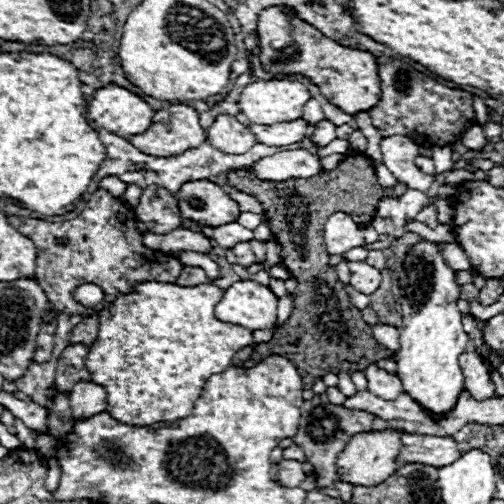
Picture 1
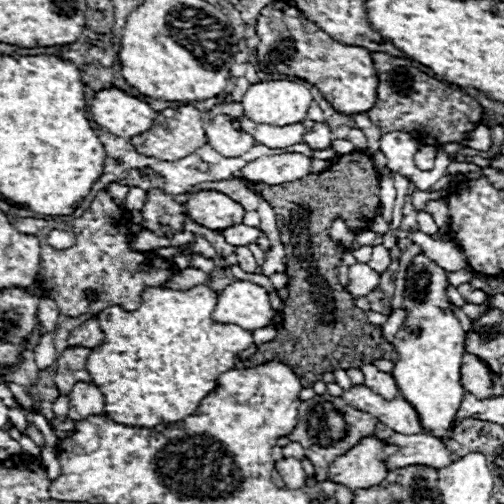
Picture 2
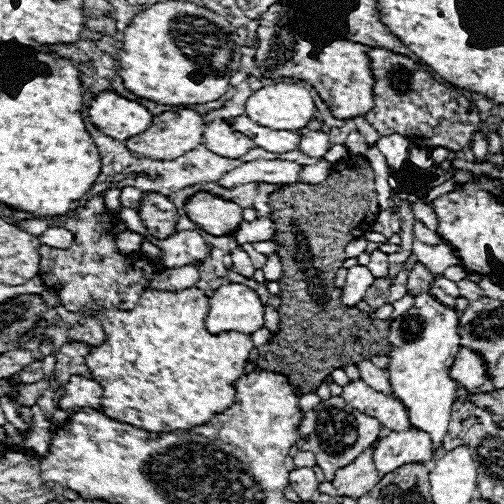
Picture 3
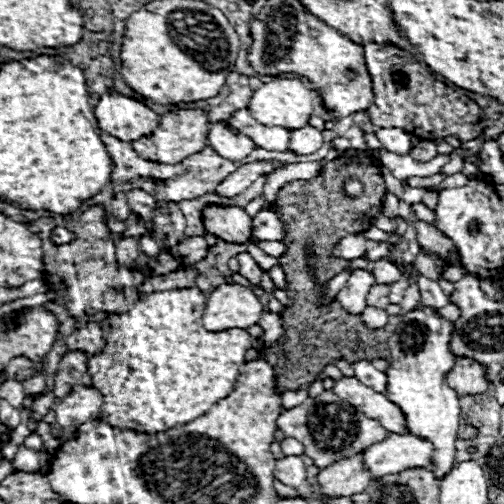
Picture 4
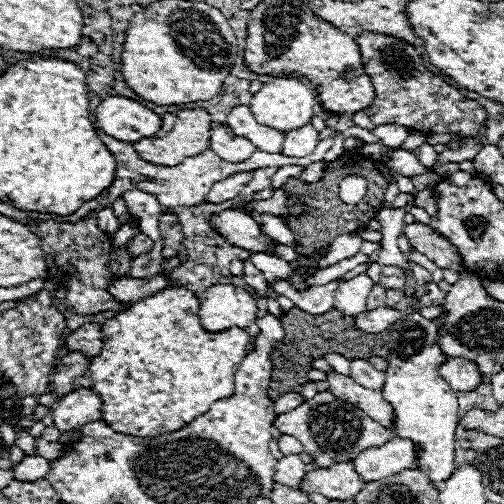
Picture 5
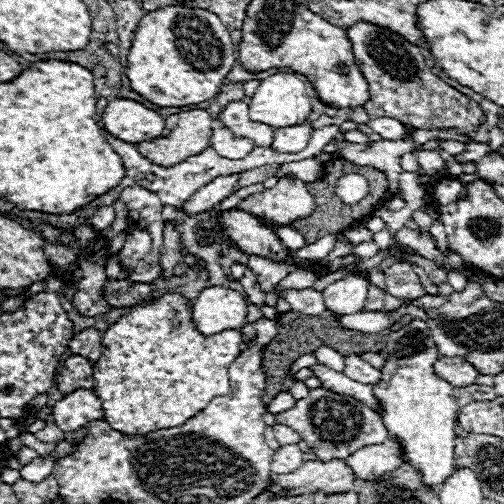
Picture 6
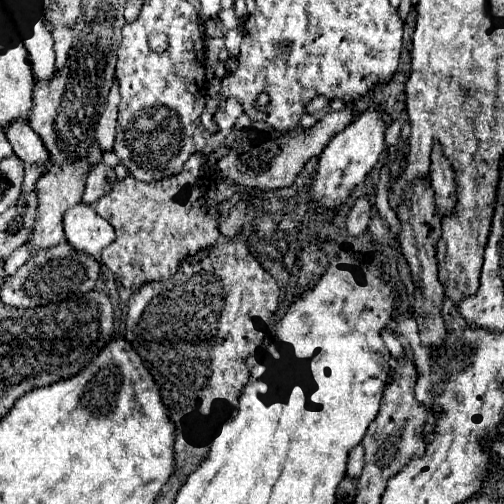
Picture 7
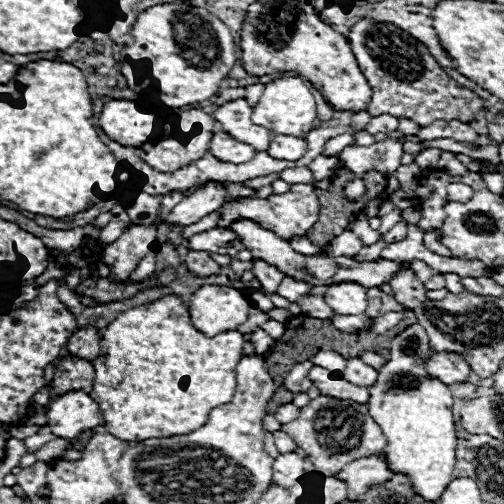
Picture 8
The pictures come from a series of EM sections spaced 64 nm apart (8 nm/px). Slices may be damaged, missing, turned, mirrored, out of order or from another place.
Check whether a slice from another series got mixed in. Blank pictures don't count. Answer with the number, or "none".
7

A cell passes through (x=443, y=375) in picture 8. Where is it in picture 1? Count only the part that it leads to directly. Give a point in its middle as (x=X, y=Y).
(x=477, y=373)

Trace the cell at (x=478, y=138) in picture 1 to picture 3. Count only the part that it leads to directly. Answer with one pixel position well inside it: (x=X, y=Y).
(x=480, y=145)

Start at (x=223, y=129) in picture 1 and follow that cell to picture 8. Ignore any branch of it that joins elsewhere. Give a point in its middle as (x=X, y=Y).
(x=222, y=147)

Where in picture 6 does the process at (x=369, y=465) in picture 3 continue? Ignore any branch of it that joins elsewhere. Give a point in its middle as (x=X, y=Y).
(x=333, y=477)

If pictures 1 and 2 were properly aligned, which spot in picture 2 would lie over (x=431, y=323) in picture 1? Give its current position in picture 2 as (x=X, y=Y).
(x=431, y=323)

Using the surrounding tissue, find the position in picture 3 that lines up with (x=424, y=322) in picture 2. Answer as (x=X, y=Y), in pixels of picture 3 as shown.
(x=423, y=316)

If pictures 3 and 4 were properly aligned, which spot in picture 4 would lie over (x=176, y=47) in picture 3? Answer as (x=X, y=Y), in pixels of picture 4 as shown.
(x=173, y=40)

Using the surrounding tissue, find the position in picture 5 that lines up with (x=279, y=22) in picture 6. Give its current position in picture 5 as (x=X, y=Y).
(x=284, y=26)

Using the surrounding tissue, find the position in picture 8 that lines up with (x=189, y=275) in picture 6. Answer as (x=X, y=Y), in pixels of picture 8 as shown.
(x=190, y=273)

